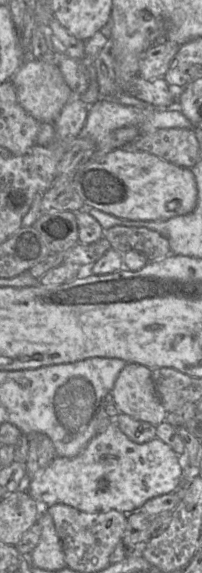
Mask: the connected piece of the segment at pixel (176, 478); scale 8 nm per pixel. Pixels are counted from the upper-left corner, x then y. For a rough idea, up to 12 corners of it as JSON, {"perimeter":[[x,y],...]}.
{"perimeter":[[112,421],[18,490],[129,514],[181,484],[181,456]]}

